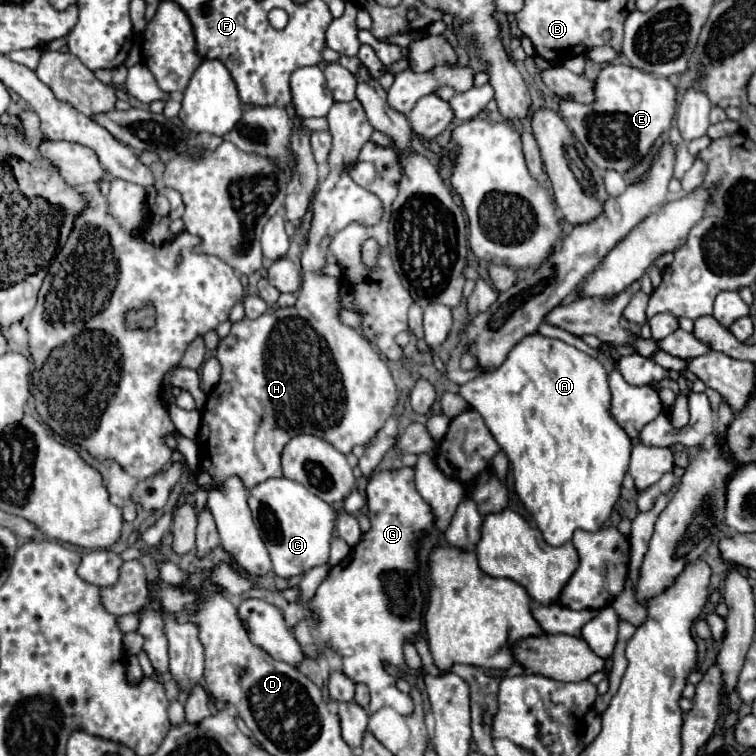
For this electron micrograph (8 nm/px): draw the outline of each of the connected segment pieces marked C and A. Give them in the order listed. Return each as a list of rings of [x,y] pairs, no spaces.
[[[286,477],[266,479],[250,491],[248,507],[254,515],[254,523],[262,531],[264,545],[270,553],[274,573],[278,577],[290,579],[304,575],[312,567],[328,563],[336,513],[328,503],[312,495],[304,485]]]
[[[532,333],[508,353],[498,369],[480,373],[472,381],[460,385],[458,393],[484,417],[496,443],[508,455],[518,499],[536,521],[548,545],[564,545],[572,539],[576,529],[598,531],[606,523],[620,497],[632,443],[608,411],[612,395],[608,375],[598,359],[560,339]]]

